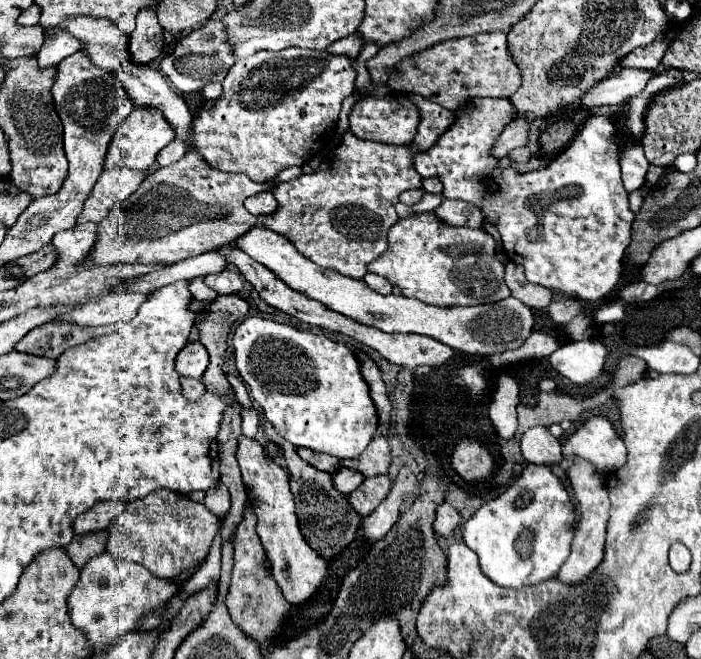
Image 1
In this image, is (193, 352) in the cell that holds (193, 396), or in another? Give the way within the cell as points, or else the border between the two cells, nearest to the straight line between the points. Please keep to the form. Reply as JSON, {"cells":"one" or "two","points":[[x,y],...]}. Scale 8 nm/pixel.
{"cells":"two","points":[[181,377],[195,378],[196,380],[201,380]]}

